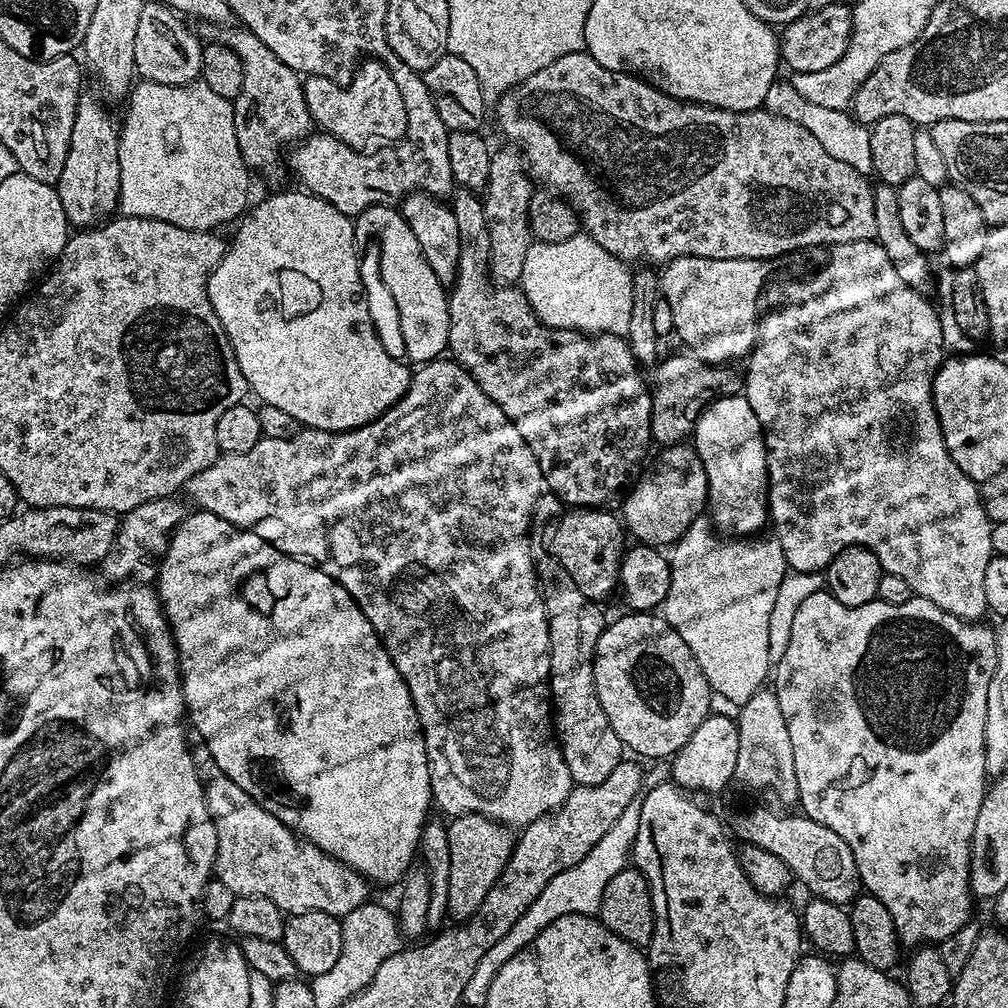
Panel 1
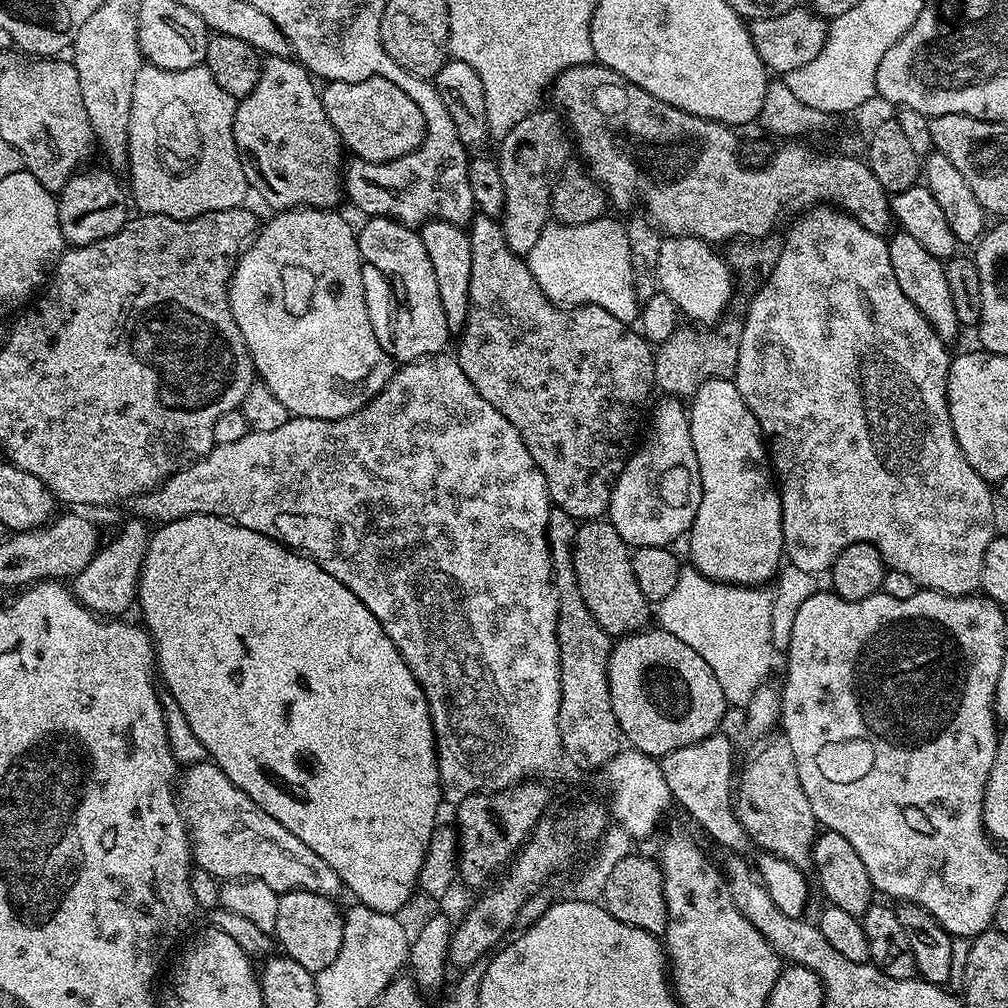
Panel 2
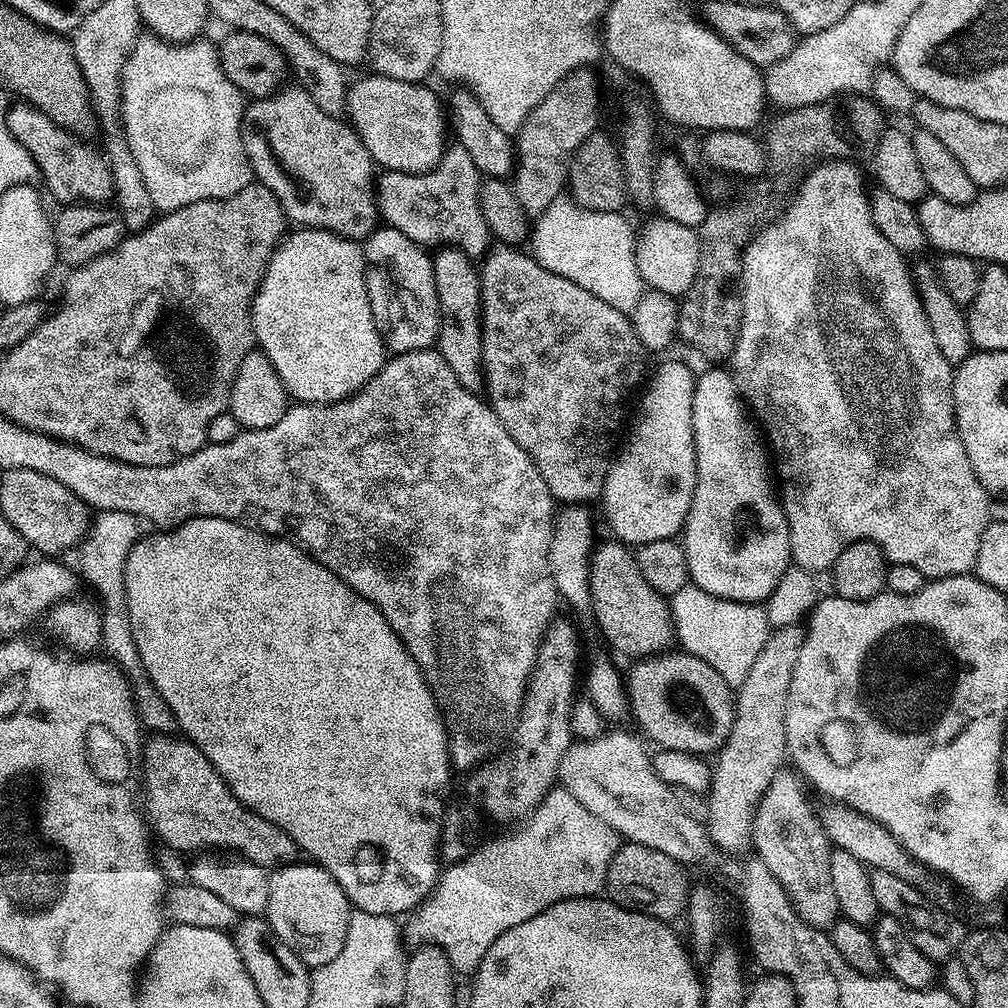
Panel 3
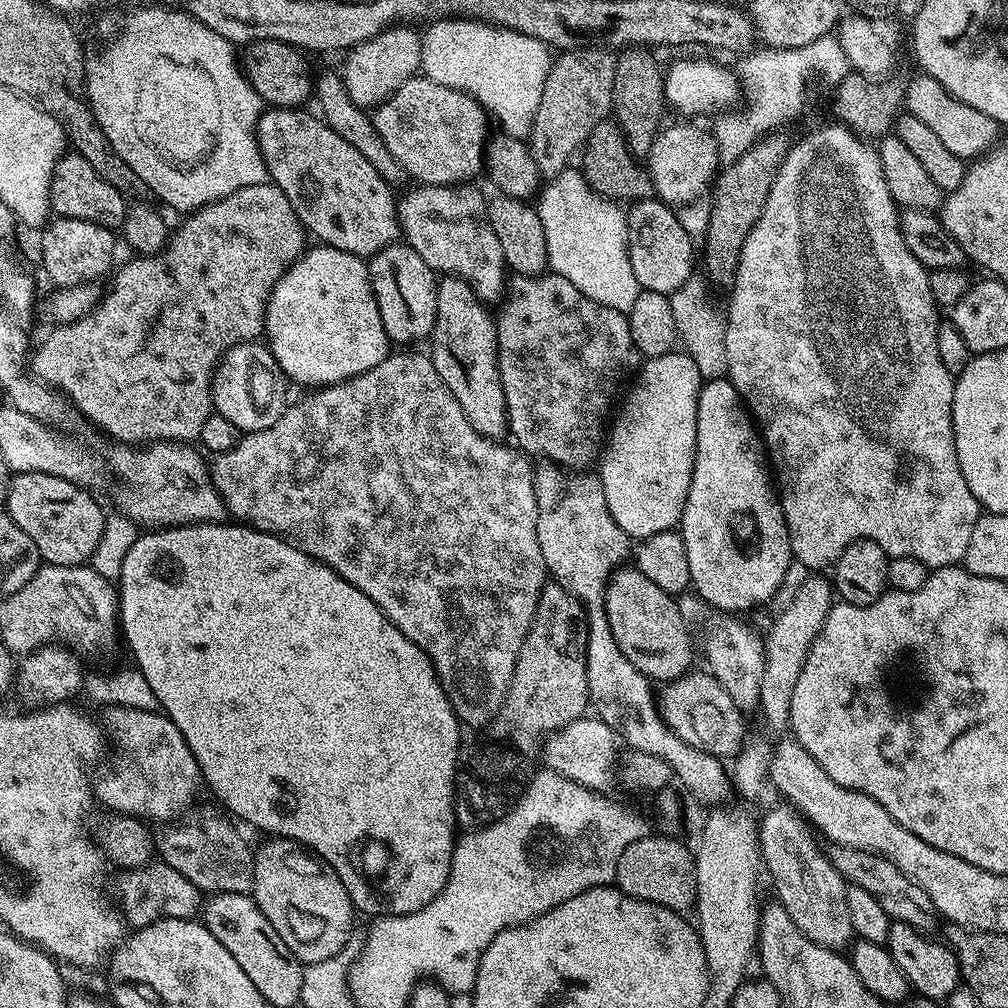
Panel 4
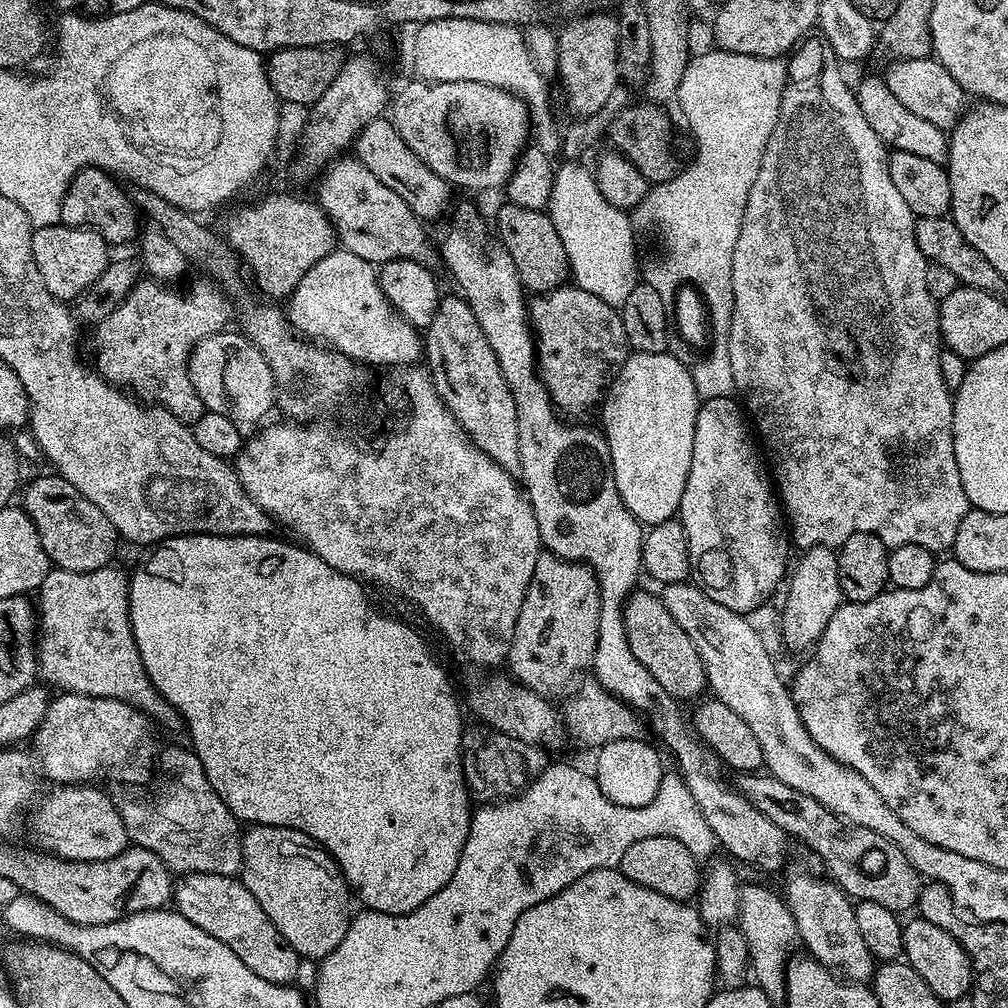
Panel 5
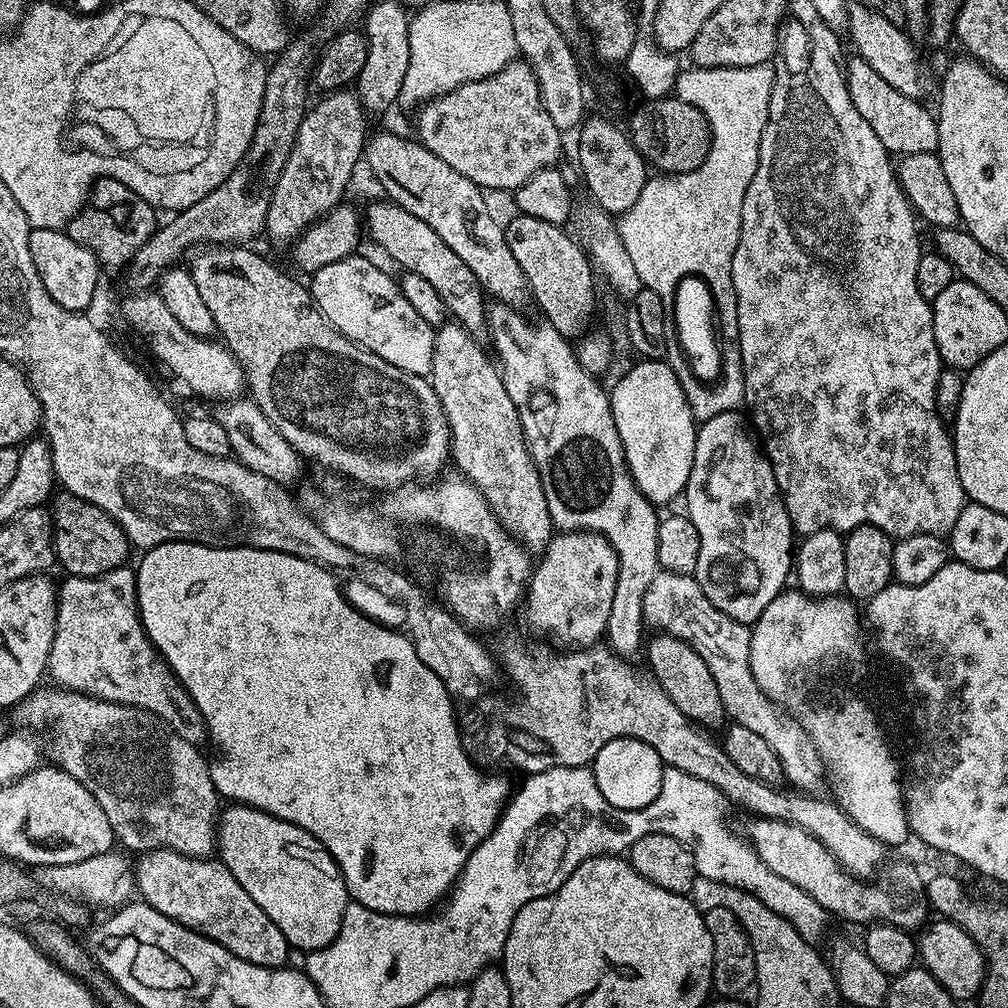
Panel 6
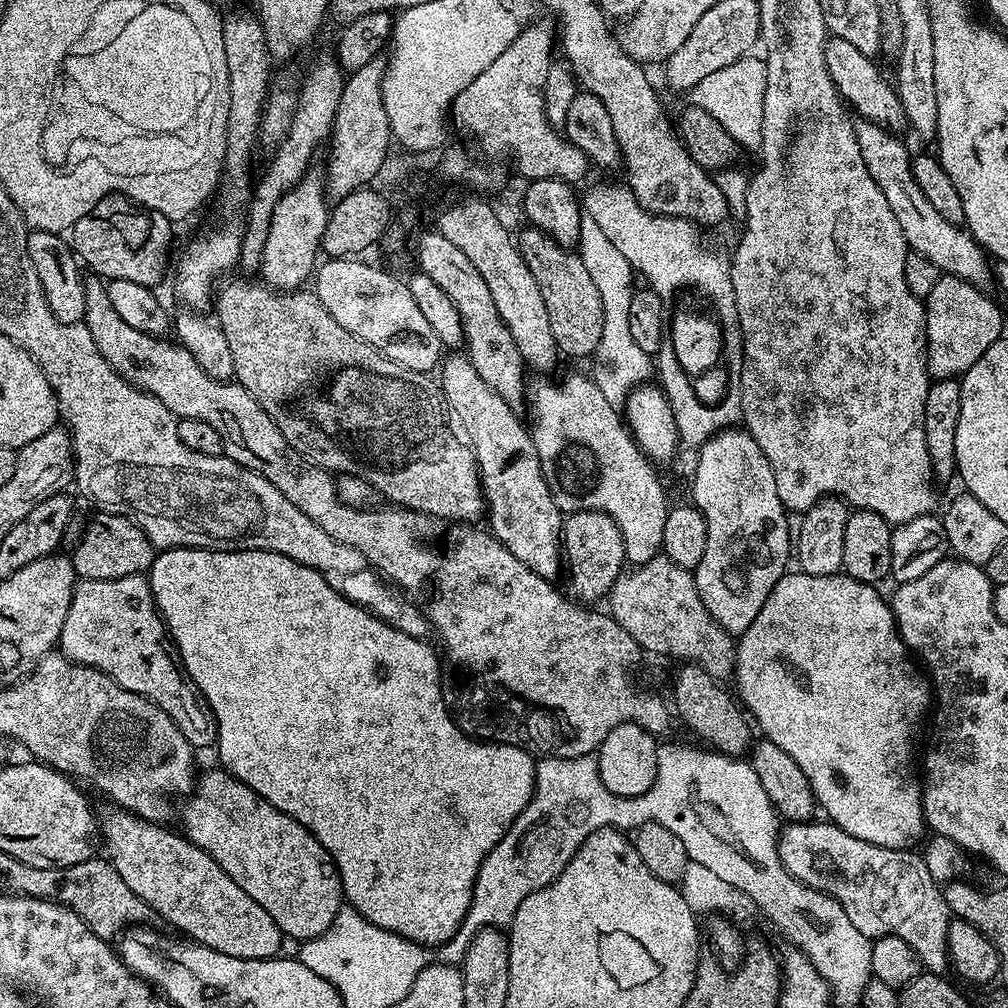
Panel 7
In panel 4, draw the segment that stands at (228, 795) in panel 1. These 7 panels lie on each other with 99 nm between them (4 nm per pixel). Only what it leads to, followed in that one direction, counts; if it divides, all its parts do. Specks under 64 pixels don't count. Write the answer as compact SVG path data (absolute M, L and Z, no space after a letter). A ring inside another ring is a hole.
M109 707L105 716L102 716L103 723L106 725L107 731L110 733L110 744L116 747L116 761L112 764L112 769L105 774L99 781L98 779L94 784L94 796L97 801L100 800L106 807L112 808L113 813L123 814L126 816L134 816L145 822L153 822L152 820L172 820L168 822L176 822L181 819L180 815L191 806L196 800L196 791L202 788L202 777L200 775L200 767L194 758L194 754L190 750L190 746L186 746L186 738L182 738L182 730L178 730L178 726L174 726L174 722L170 717L164 715L163 711L157 710L150 712L148 710L138 710L121 707Z

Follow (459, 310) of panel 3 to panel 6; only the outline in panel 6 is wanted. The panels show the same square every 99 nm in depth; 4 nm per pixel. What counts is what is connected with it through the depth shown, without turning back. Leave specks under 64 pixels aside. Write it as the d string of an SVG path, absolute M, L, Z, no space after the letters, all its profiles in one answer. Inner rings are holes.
M445 322L436 328L434 338L434 362L432 363L432 389L438 394L438 402L442 402L448 425L452 431L451 459L456 460L459 471L486 498L490 510L500 520L500 525L507 528L515 536L519 544L532 554L543 553L544 547L552 540L554 529L550 518L550 506L546 506L546 490L542 490L542 478L538 474L538 466L534 466L534 458L528 449L528 443L522 430L522 422L518 418L518 410L514 402L510 402L510 394L506 394L506 386L500 377L500 369L493 357L484 353L481 341L470 335L455 322Z

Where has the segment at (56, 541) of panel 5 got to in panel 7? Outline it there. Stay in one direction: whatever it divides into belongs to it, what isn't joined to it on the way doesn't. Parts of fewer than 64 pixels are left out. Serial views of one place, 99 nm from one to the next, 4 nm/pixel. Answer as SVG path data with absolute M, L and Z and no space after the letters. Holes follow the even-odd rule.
M97 511L88 529L80 536L76 549L70 552L70 559L80 580L113 580L147 573L152 559L157 559L157 549L146 538L146 534L132 520L115 516L109 512Z

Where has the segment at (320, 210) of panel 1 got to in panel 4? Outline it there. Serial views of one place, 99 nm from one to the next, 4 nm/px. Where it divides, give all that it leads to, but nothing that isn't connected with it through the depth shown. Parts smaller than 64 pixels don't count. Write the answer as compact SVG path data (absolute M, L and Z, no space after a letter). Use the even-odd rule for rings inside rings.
M327 246L309 247L300 259L290 265L282 274L282 278L274 287L268 299L268 309L264 315L264 330L263 335L268 336L266 339L266 347L274 354L274 358L278 362L278 366L284 372L285 377L293 385L305 384L308 390L319 390L327 388L332 384L341 384L344 380L354 378L358 374L362 374L366 370L370 370L374 366L378 366L378 362L382 362L390 354L390 341L386 330L382 326L382 314L378 310L378 302L376 295L372 292L372 283L368 277L367 263L361 257L350 254L346 250L338 250Z

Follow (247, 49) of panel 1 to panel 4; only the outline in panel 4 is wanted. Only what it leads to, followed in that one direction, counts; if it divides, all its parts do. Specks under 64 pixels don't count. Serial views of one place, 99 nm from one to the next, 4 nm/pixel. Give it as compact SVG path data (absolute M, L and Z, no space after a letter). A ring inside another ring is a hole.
M269 107L261 114L260 120L256 124L256 141L260 147L260 152L264 155L264 161L268 167L268 175L282 190L282 194L286 194L286 198L290 198L290 206L294 206L294 214L300 219L300 223L304 225L311 235L313 232L320 239L317 241L321 245L337 248L338 250L346 250L350 254L361 258L371 258L386 246L395 244L401 239L402 233L400 231L400 214L397 197L392 197L393 189L390 187L388 181L382 178L382 174L378 174L378 170L374 170L374 166L370 166L370 162L354 146L350 146L350 142L346 142L346 138L342 138L342 134L338 134L330 125L324 123L319 115L313 114L311 116L310 113L304 111L300 108Z

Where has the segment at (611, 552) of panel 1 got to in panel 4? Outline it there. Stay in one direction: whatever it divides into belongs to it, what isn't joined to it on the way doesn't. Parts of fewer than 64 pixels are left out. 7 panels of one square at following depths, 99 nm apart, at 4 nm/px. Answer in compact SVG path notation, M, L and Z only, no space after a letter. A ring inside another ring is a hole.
M621 566L612 573L606 590L606 618L618 642L618 650L638 666L649 681L667 682L684 676L693 667L689 621L680 612L677 597L671 596L634 566Z

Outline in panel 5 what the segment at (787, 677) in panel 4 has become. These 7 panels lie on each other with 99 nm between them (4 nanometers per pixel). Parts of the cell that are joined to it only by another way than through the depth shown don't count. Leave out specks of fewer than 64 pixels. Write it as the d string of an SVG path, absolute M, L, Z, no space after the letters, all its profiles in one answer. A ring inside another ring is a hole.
M805 548L799 555L800 561L797 564L795 561L794 571L786 580L786 606L779 613L780 636L792 652L800 652L803 648L811 649L826 630L826 622L834 618L844 600L842 586L838 582L836 552L830 548Z

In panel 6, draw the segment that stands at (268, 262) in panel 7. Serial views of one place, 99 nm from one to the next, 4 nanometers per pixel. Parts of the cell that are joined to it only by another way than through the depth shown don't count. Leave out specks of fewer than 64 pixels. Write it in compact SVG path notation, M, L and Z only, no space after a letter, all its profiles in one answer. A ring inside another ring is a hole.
M337 90L327 93L323 98L311 105L302 118L302 126L298 126L298 138L294 138L294 150L290 150L290 158L286 158L286 166L282 166L282 175L274 186L274 194L270 198L270 210L266 210L264 223L267 235L281 240L285 246L291 245L314 222L345 199L344 191L356 172L356 163L361 163L364 155L366 137L369 135L369 117L359 96L352 90Z

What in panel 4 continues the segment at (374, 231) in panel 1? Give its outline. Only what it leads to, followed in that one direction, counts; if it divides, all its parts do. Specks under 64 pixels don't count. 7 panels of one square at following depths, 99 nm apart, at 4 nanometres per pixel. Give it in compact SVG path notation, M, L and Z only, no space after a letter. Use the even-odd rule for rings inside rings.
M403 242L386 246L367 261L367 266L372 292L376 295L382 326L389 341L396 346L412 346L415 340L427 341L434 330L438 314L437 273L426 266L422 258L418 258L410 245Z

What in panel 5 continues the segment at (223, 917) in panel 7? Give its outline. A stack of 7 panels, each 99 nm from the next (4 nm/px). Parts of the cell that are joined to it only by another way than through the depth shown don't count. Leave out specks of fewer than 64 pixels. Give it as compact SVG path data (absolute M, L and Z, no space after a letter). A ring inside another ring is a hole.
M222 874L181 875L174 884L174 908L181 912L198 930L206 930L210 938L218 938L222 946L230 946L238 958L258 978L266 978L266 982L291 985L298 974L301 956L278 934L274 922L266 918L266 910L258 906L254 894L246 890L243 880L236 876Z

